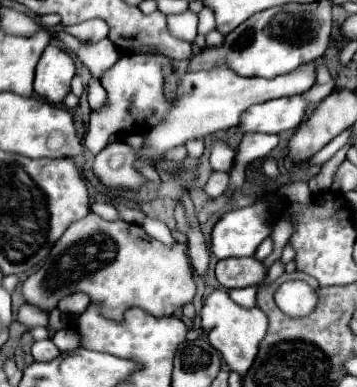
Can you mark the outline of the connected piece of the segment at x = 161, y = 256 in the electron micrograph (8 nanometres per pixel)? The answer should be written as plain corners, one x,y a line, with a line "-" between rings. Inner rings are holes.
95,213
75,221
53,245
39,271
23,283
23,297
43,313
51,313
59,299
71,293
89,295
105,319
121,323
129,307
139,307
153,317
173,315
195,297
193,267
185,243
153,243
139,225
125,221
105,221

